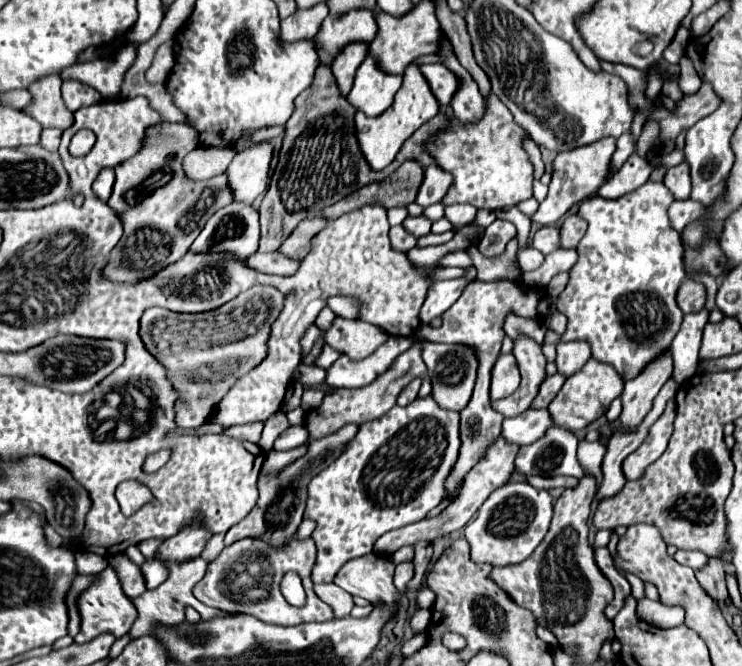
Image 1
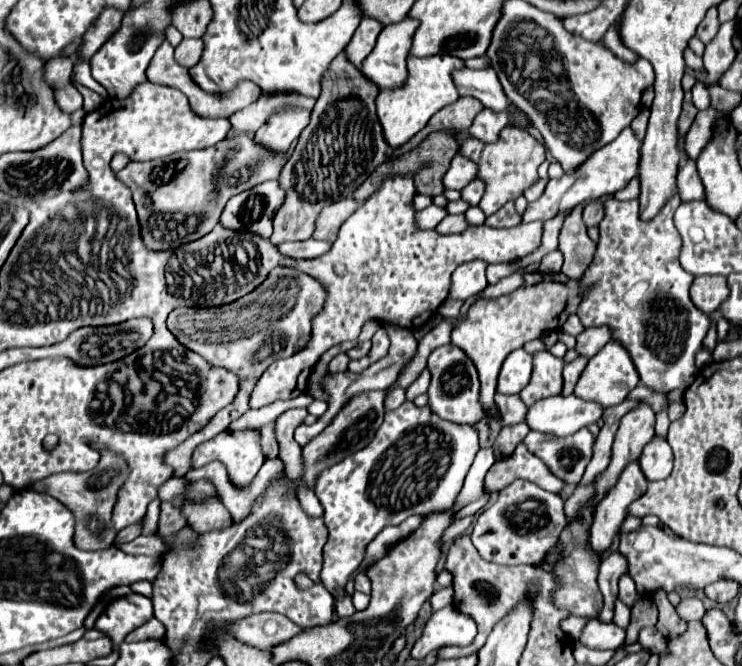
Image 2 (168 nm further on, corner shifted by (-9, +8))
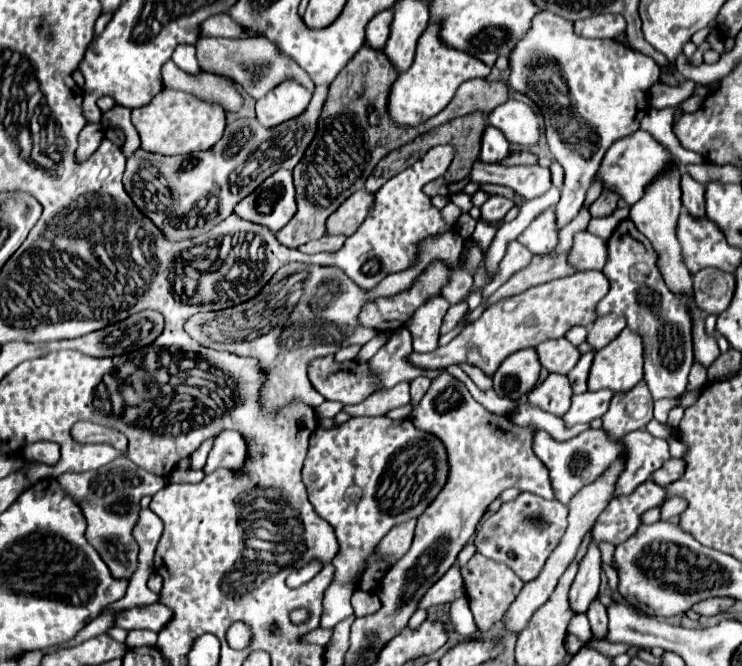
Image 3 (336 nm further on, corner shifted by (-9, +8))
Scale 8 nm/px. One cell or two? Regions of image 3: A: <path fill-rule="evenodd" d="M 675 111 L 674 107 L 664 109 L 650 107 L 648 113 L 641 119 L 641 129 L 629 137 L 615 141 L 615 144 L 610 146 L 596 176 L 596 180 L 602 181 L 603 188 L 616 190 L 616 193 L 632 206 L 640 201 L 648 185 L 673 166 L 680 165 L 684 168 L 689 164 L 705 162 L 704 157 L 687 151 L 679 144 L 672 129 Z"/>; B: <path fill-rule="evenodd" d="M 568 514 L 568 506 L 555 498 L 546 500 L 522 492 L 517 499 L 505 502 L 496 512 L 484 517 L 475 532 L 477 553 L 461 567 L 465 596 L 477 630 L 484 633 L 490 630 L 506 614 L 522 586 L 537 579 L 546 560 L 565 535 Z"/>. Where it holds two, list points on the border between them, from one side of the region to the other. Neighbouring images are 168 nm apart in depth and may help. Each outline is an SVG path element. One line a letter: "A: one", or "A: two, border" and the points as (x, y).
A: two, border (641, 127), (661, 142), (678, 159), (679, 164)
B: two, border (477, 553), (480, 552), (508, 566), (525, 582)

